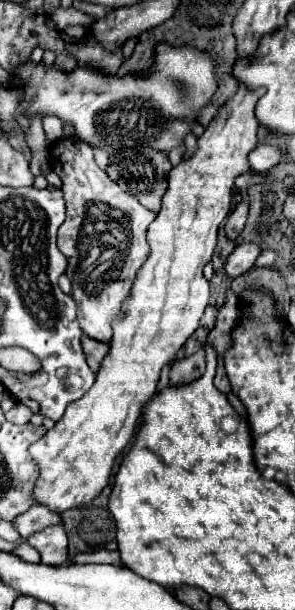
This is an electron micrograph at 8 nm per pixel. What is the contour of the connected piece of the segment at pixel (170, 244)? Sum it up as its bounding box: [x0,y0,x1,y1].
[29,82,265,512]

